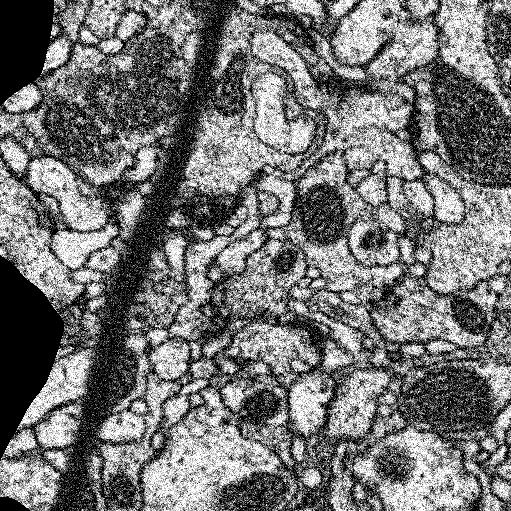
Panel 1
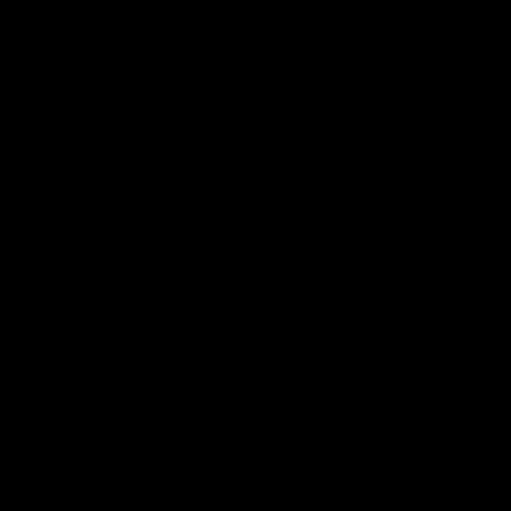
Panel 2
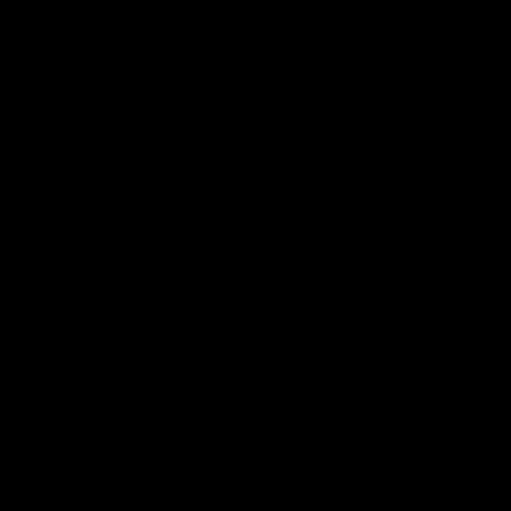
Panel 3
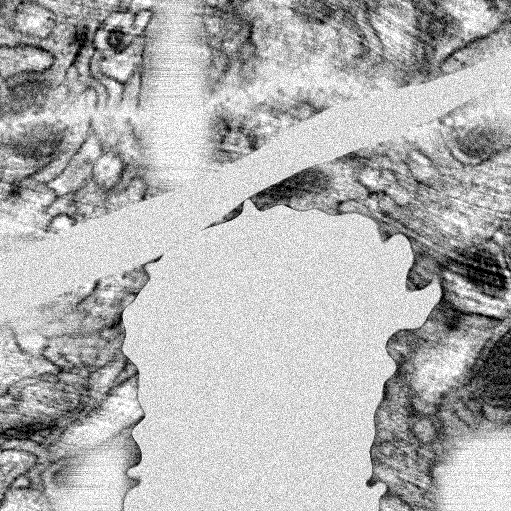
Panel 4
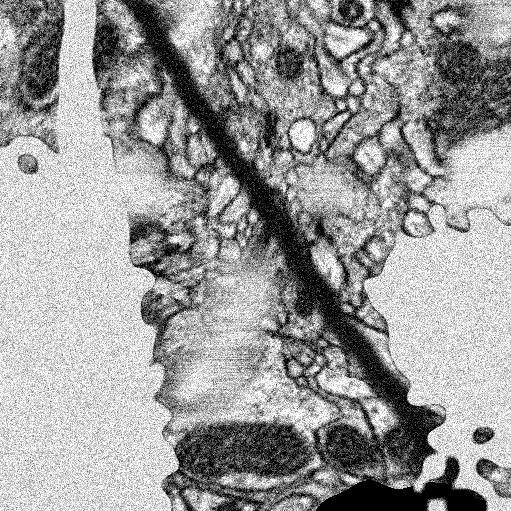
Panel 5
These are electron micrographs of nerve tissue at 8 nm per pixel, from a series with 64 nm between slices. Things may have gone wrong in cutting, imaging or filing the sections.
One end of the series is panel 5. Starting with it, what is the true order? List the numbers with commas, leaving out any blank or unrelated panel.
5, 4, 1

